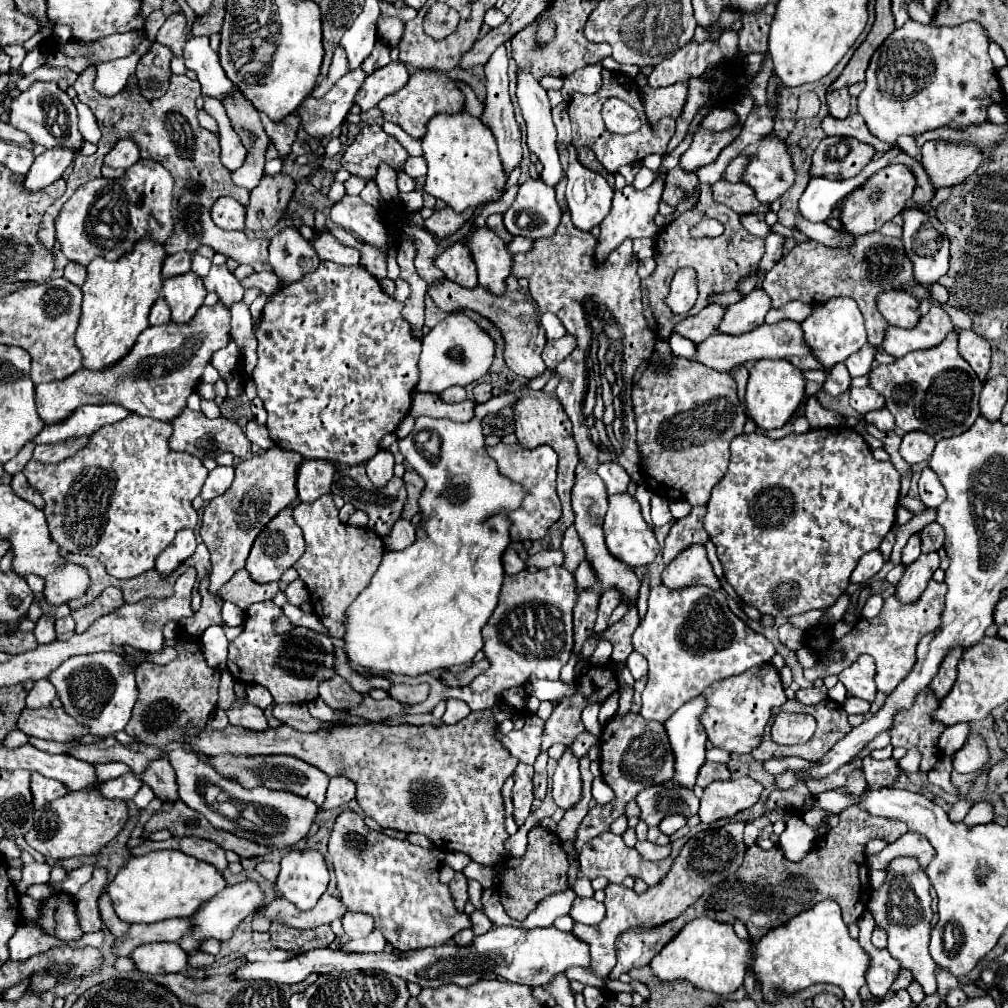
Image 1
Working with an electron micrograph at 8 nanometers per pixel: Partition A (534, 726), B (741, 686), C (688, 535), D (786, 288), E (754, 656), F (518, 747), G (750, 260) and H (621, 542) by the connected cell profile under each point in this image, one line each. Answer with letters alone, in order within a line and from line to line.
A F
B
C
D
E
G
H

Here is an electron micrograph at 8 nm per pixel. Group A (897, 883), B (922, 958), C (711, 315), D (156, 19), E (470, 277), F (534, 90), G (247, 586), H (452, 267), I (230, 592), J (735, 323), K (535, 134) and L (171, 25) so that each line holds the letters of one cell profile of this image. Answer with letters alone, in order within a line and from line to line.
A B
C
D
E H
F K
G I
J
L

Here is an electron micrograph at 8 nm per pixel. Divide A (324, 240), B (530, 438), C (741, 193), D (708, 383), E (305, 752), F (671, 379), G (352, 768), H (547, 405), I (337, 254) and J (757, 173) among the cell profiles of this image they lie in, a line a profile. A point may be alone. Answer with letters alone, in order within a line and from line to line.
A I
B H
C
D F
E G
J

